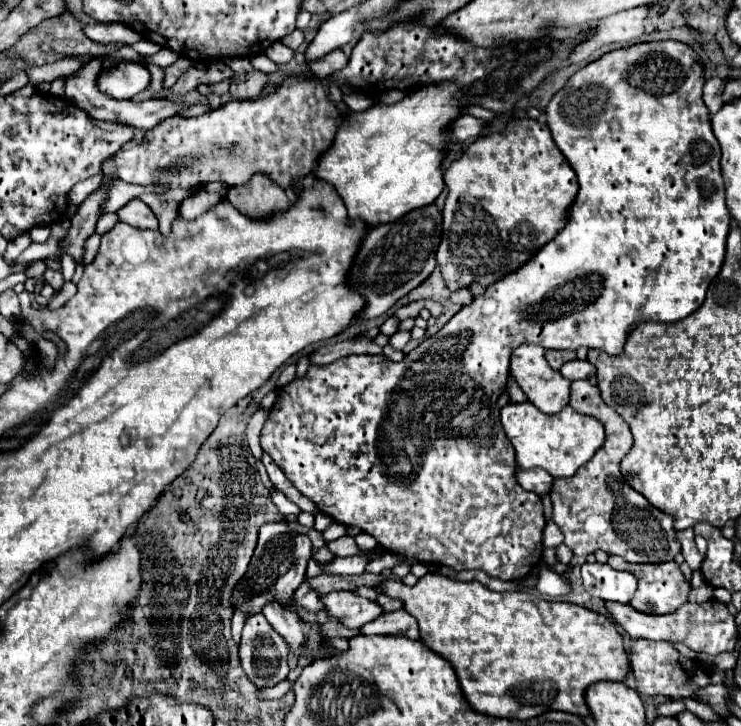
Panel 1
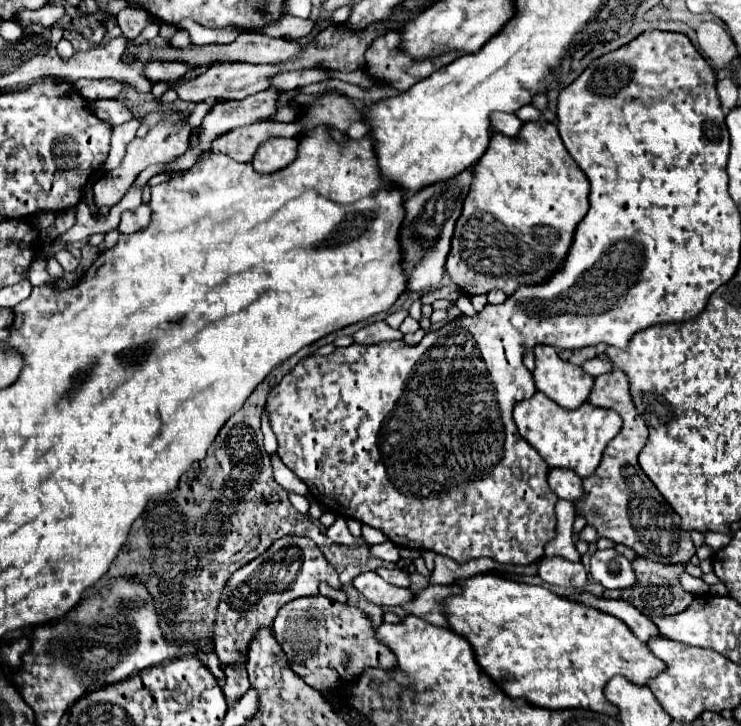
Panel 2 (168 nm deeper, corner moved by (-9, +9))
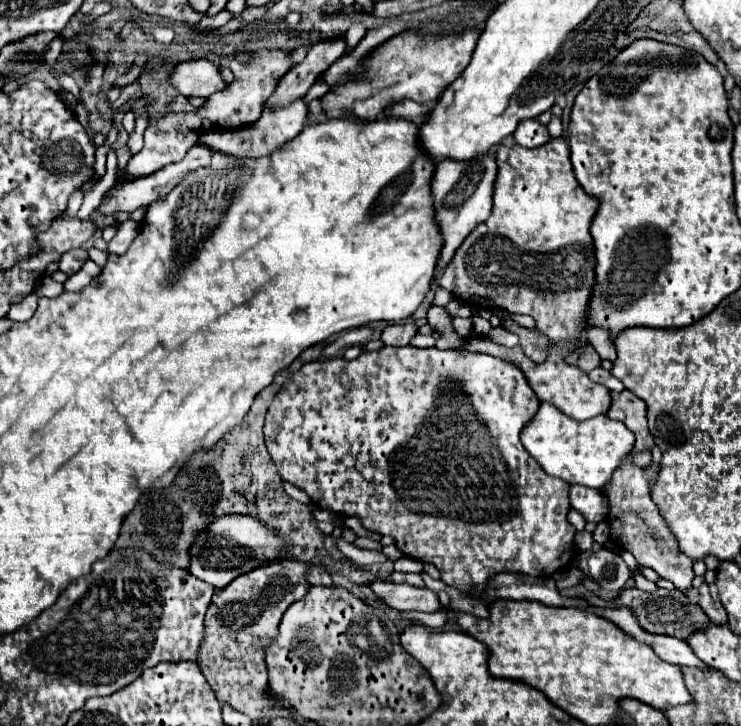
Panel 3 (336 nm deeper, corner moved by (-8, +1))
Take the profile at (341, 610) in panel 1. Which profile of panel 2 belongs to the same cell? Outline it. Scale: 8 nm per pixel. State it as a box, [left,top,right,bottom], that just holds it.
[353,572,413,606]

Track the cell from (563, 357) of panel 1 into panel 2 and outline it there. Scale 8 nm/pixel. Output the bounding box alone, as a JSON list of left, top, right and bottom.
[559,346,597,364]

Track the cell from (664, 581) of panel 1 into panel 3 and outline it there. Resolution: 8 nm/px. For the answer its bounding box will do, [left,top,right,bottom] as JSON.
[584,588,710,640]

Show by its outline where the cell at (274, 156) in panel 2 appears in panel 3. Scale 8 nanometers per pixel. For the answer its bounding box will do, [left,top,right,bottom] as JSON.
[198,100,308,160]

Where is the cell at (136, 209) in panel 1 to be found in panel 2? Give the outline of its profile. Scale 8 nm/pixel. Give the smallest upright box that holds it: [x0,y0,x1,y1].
[119,204,151,234]

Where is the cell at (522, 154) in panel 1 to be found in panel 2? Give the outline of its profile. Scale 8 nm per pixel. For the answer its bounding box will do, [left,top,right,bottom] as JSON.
[445,120,589,296]

